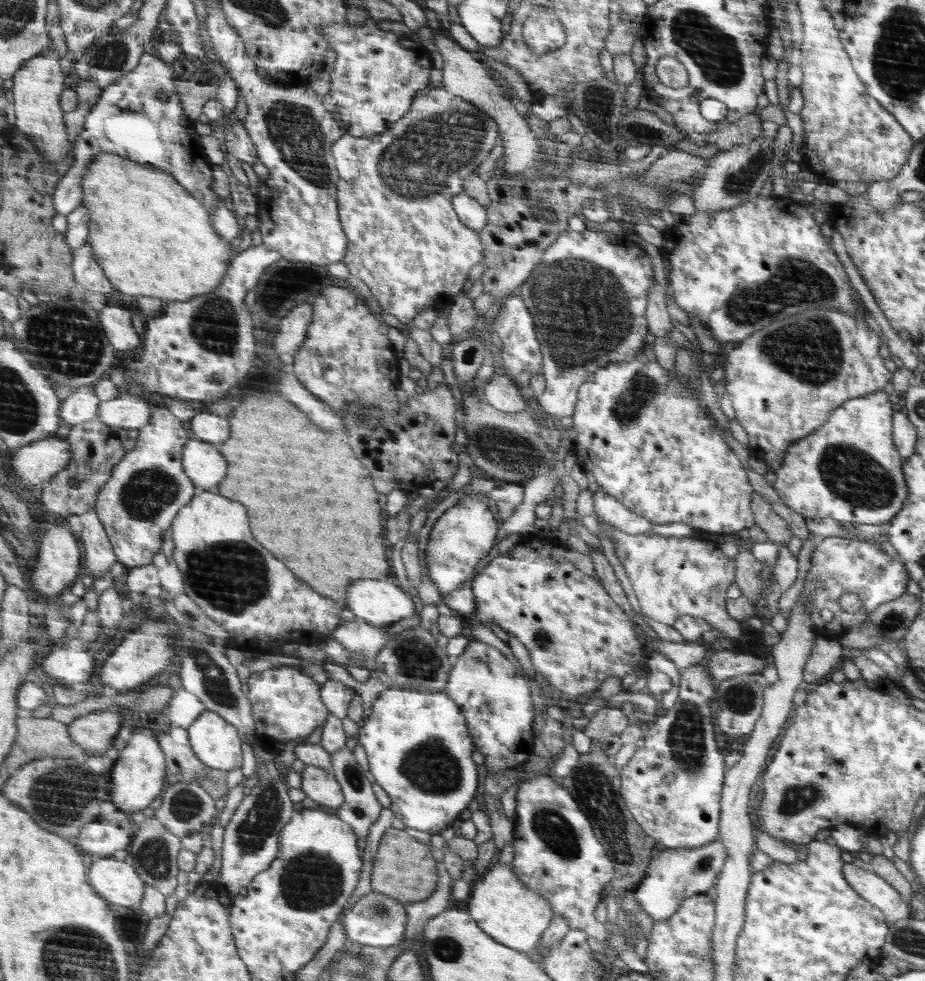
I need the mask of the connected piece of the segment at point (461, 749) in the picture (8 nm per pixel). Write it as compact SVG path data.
M390 688L374 700L372 712L360 730L358 744L364 746L369 771L390 797L389 809L405 826L432 834L446 830L456 816L474 800L478 790L478 766L472 760L474 743L460 706L444 691Z

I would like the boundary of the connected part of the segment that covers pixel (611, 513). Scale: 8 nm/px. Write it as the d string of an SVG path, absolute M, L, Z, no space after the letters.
M599 490L594 493L594 511L598 520L603 520L617 530L623 530L636 536L640 533L652 532L653 524L650 520L631 512L624 507L616 497Z

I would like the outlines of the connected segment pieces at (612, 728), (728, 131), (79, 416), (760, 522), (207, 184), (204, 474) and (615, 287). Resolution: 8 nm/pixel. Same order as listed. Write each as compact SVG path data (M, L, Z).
M605 707L600 709L589 724L583 729L590 738L601 739L606 736L620 736L629 726L628 717L619 708Z
M753 113L751 116L724 125L720 130L706 132L706 145L715 144L719 150L725 151L760 137L760 129L762 122Z
M92 385L80 387L70 398L63 401L64 422L74 426L97 419L102 403L96 387Z
M760 494L752 495L751 509L754 510L755 524L775 544L790 546L794 534L788 524L772 509L771 504Z
M150 50L130 74L104 89L100 103L86 118L86 129L82 131L82 135L78 137L78 142L76 142L76 161L72 165L72 170L68 171L56 190L54 204L58 213L69 216L84 203L84 176L90 172L92 161L102 154L118 154L140 164L152 165L174 173L176 179L208 207L208 211L212 215L212 223L214 223L214 214L220 203L230 206L229 201L214 191L214 168L212 168L210 158L202 146L202 135L196 132L195 122L186 117L175 81L171 63L156 56Z
M193 438L184 448L185 472L197 486L214 488L228 476L228 460L220 444Z
M566 230L544 252L539 266L520 286L518 294L523 297L524 304L532 315L536 338L541 348L545 391L536 398L546 414L550 414L556 421L562 417L571 417L578 403L580 388L586 384L586 380L591 379L606 364L630 362L636 358L636 352L644 346L644 338L648 334L644 310L646 296L652 284L652 260L634 242L630 260L630 246L624 244L622 233L613 235L594 230Z

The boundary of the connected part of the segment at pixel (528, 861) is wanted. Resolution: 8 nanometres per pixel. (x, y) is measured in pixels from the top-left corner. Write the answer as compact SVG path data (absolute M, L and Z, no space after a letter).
M538 775L518 785L515 814L512 834L514 859L511 864L516 875L524 881L526 887L530 887L536 893L542 893L548 899L548 903L552 904L555 915L564 915L568 919L570 929L584 929L604 947L609 940L609 932L604 924L596 920L595 912L603 900L601 894L604 885L614 876L614 865L608 858L604 846L594 836L586 814L578 808L572 795L560 781L549 775Z

